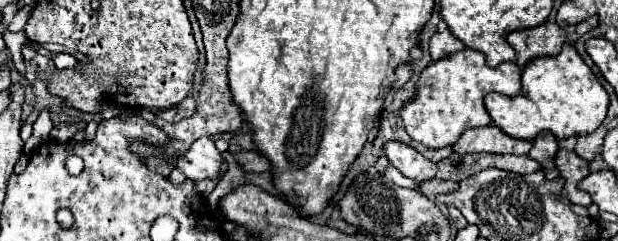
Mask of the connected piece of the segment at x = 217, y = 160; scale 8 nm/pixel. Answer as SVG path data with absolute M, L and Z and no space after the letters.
M199 138L191 144L191 148L181 154L175 162L175 168L179 168L189 180L205 180L217 176L221 166L221 154L215 148L215 142L209 138Z

